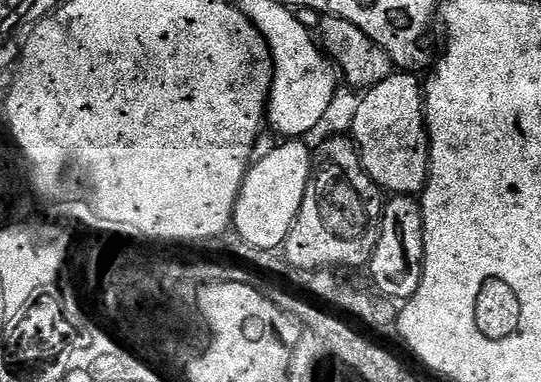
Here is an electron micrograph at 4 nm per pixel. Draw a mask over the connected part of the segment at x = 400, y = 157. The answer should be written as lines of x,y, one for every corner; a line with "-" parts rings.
394,72
388,74
379,84
364,91
361,103
353,114
351,137
357,143
357,155
361,157
363,168
369,173
369,179
382,191
390,195
420,195
429,178
429,132
425,129
423,113
423,90
418,75
413,72

